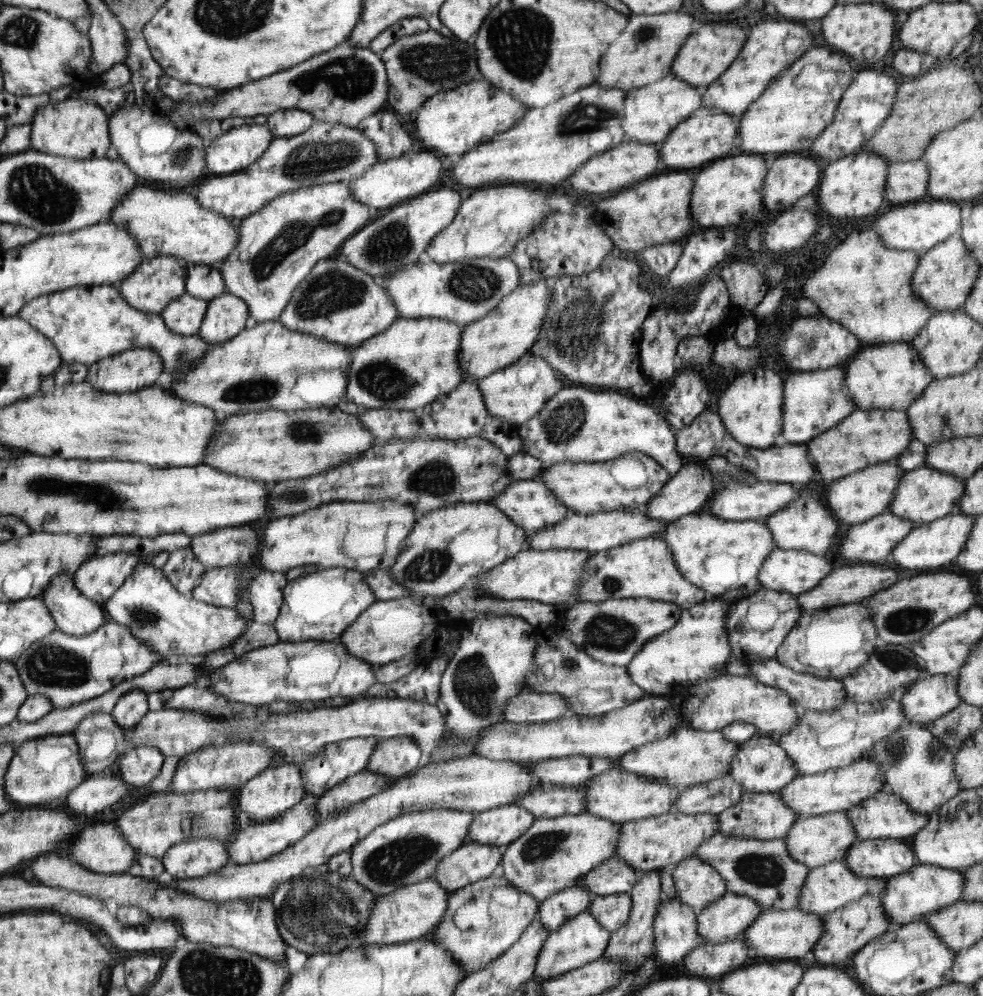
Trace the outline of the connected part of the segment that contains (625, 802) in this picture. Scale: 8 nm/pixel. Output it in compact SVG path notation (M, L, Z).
M620 768L594 776L594 779L586 781L579 789L586 792L586 803L584 803L586 813L620 824L670 812L674 809L674 801L678 799L678 792L680 792L676 786L646 780L642 776L636 776Z

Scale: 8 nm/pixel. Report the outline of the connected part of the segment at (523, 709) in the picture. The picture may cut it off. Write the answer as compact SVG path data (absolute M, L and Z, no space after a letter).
M524 691L504 707L505 720L515 723L545 723L572 714L558 693Z

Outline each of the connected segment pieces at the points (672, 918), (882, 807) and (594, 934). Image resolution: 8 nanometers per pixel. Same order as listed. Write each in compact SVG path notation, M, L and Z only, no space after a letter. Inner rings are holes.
M678 898L662 901L654 919L657 956L662 965L683 962L705 941L697 929L697 912Z
M887 789L876 793L874 797L862 801L861 804L854 805L846 810L850 817L850 824L854 828L856 841L877 840L877 839L900 839L903 840L910 836L918 835L926 824L928 824L929 815L910 812L908 804L902 802L900 796L896 796Z
M590 912L577 914L560 925L558 930L552 931L543 942L535 966L535 975L543 979L550 979L598 960L605 954L609 936L610 932Z

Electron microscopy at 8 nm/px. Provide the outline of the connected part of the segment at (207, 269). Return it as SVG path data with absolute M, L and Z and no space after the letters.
M186 263L186 268L188 280L185 294L210 301L226 294L225 280L218 266Z

